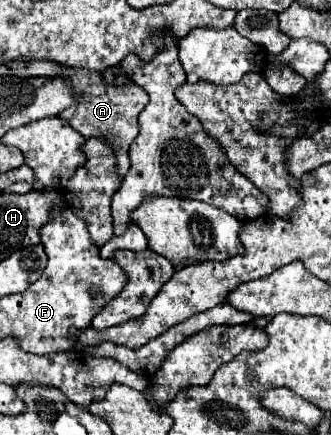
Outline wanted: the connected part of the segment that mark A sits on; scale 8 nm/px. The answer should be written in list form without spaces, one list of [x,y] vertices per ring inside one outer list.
[[[78,69],[76,71],[76,95],[80,95],[80,103],[76,107],[70,107],[60,113],[60,119],[68,121],[72,129],[82,133],[84,137],[90,135],[110,135],[112,137],[112,147],[118,159],[118,179],[122,181],[130,161],[128,161],[128,147],[138,135],[138,115],[142,109],[148,105],[148,93],[140,89],[138,85],[128,85],[128,87],[112,87],[106,85],[100,79],[100,73],[88,71],[88,69]]]

